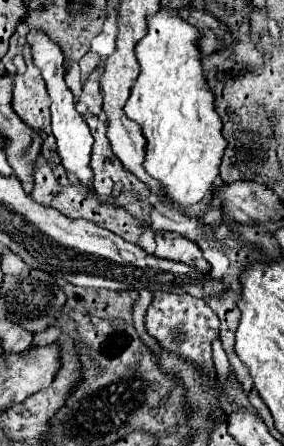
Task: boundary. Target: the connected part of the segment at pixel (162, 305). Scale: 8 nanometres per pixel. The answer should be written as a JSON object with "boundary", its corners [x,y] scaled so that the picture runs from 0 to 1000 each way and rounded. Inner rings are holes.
{"boundary":[[[546,657],[546,670],[539,670],[511,715],[518,715],[525,751],[539,751],[581,783],[602,783],[602,787],[701,814],[715,827],[715,841],[750,836],[743,765],[771,751],[771,715],[722,675],[687,670],[673,661]]]}

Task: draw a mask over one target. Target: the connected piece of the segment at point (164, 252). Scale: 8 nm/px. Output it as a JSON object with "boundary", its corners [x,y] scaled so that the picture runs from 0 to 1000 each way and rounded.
{"boundary":[[[560,522],[546,527],[553,558],[546,572],[602,585],[644,585],[658,594],[701,599],[701,603],[736,603],[736,590],[722,585],[708,558],[694,545],[651,536],[630,522]]]}

